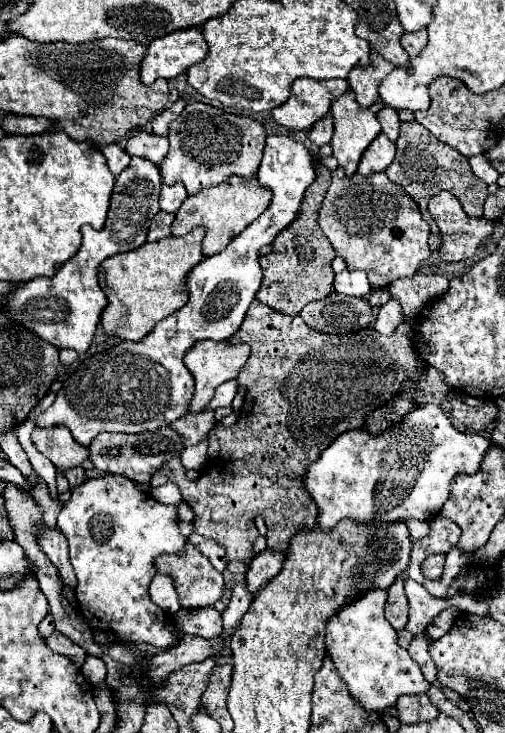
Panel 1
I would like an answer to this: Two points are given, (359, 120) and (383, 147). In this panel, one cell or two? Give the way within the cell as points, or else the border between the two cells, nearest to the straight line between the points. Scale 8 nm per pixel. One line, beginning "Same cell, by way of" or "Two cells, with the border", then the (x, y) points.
Two cells, with the border (356, 173), (367, 146), (382, 133)

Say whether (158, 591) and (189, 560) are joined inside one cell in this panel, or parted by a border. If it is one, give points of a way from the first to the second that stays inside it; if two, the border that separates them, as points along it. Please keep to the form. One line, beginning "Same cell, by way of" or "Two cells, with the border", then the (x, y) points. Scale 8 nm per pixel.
Two cells, with the border (156, 575), (167, 575), (170, 579), (172, 579), (172, 585), (175, 587), (176, 595), (178, 596), (178, 601), (180, 604), (180, 609)

